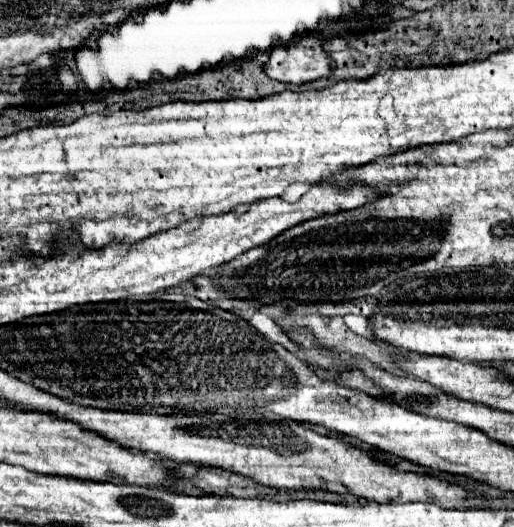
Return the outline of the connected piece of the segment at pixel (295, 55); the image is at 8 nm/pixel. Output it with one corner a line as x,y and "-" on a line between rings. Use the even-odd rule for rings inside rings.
312,35
272,49
270,61
264,65
270,79
282,83
310,83
332,73
332,59
320,39

